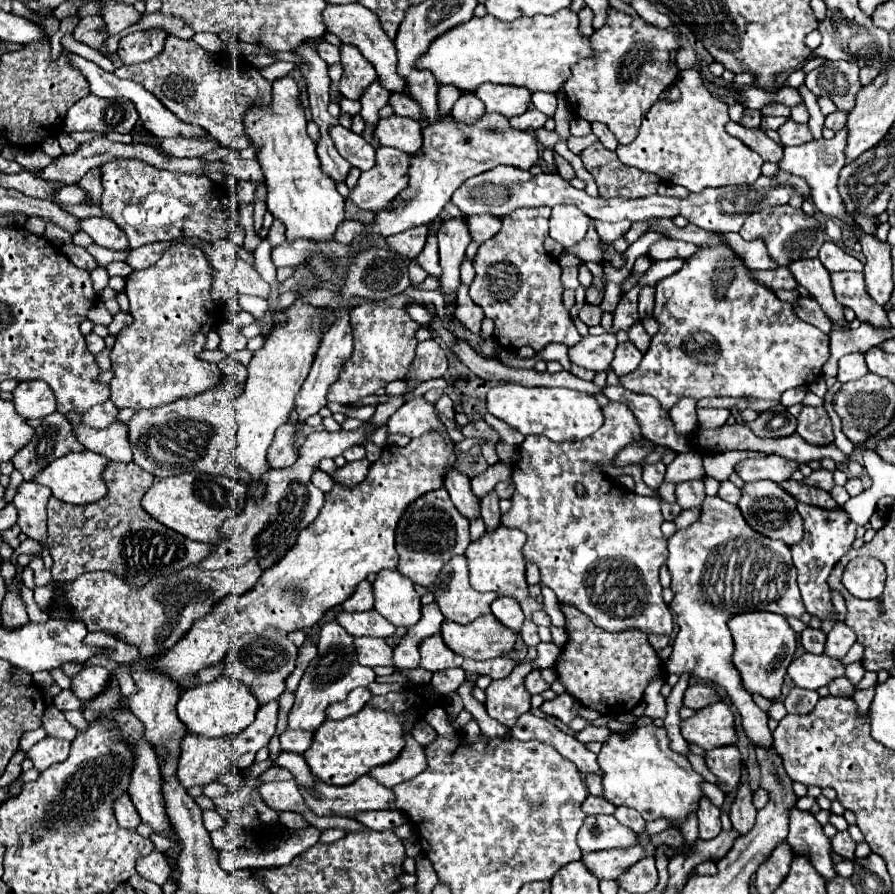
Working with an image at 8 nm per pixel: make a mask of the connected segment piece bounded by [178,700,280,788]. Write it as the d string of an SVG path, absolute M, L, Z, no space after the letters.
M272 700L268 704L262 704L254 724L250 728L242 730L238 736L222 736L222 740L208 740L204 736L194 736L186 734L182 740L182 754L178 760L178 778L184 788L192 788L198 784L210 784L218 780L226 772L242 772L254 762L254 756L260 748L268 746L272 736L276 734L276 724L278 724L278 710L280 704L278 700Z

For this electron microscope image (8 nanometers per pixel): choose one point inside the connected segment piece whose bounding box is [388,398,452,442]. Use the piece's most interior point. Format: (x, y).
(417, 417)

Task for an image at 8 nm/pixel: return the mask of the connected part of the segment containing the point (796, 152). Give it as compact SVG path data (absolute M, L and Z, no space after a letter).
M840 130L834 140L810 140L802 146L796 146L796 148L784 148L784 158L778 162L778 166L784 170L784 172L790 172L794 176L802 176L808 184L810 184L810 190L812 190L812 200L814 200L814 206L828 214L828 216L836 216L836 218L842 218L844 222L852 224L852 220L848 218L848 214L844 212L844 204L842 204L842 198L838 196L836 192L836 182L838 182L838 172L842 170L842 166L846 164L846 158L844 158L844 146L846 146L846 130Z

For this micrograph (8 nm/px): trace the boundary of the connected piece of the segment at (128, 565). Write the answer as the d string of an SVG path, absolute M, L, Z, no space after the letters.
M110 462L106 466L106 472L102 472L102 478L106 480L108 494L102 500L94 502L94 504L76 506L76 504L66 504L58 498L48 500L48 538L46 538L46 546L48 546L48 552L54 560L50 572L52 572L52 578L54 578L56 584L74 582L74 578L82 576L84 572L102 570L102 572L118 574L132 588L142 588L144 584L148 584L148 580L158 578L158 576L168 576L170 572L180 572L182 568L188 568L190 564L196 564L196 562L204 560L210 554L210 548L212 548L210 544L192 542L192 540L184 538L182 534L162 526L154 518L146 516L146 512L140 506L140 498L152 486L154 476L150 476L146 470L138 468L138 464L134 464L134 462Z

